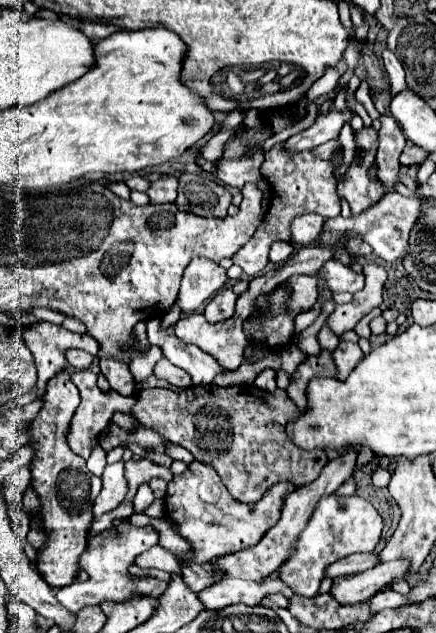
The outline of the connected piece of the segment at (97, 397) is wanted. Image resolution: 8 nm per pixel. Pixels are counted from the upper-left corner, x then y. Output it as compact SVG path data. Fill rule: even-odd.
M79 370L79 372L73 372L73 384L79 388L79 394L81 394L81 404L77 406L77 412L73 416L73 422L71 422L71 430L69 430L69 446L75 454L83 456L87 460L87 456L91 454L91 448L97 444L99 436L103 434L103 430L109 426L111 422L111 416L115 412L125 412L125 414L131 414L131 408L135 406L135 396L121 396L119 392L115 390L109 390L109 392L103 392L99 390L97 386L97 376L95 372L91 370Z

